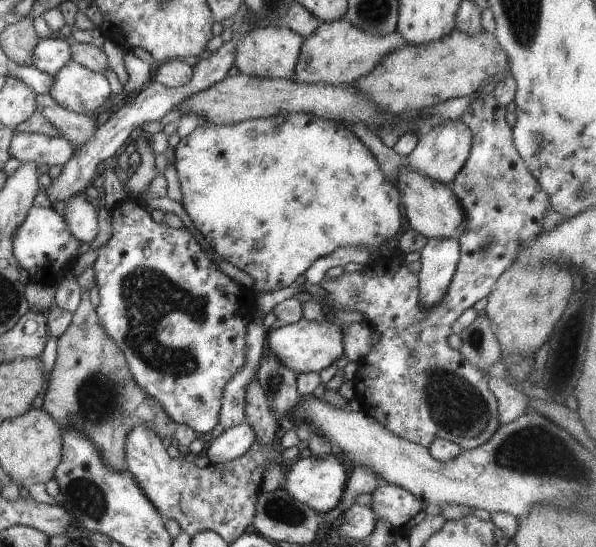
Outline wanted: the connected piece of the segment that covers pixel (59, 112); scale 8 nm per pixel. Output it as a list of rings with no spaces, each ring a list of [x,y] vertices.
[[[36,94],[35,110],[38,111],[74,148],[82,146],[97,129],[93,117],[68,112],[56,105],[48,94]]]

